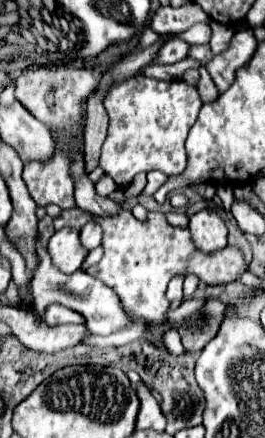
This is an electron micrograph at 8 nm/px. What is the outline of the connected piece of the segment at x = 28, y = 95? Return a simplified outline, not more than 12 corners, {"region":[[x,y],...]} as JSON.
{"region":[[30,67],[16,99],[70,157],[76,207],[120,209],[100,197],[82,155],[84,103],[98,77],[70,67]]}

